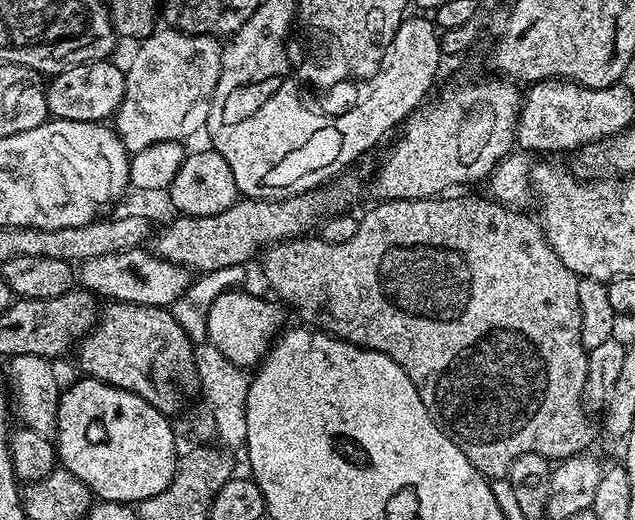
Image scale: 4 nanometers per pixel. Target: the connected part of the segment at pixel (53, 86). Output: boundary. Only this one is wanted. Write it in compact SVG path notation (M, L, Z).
M111 62L82 63L76 67L67 67L59 75L50 76L46 84L48 116L52 119L90 123L110 120L125 97L124 68Z

